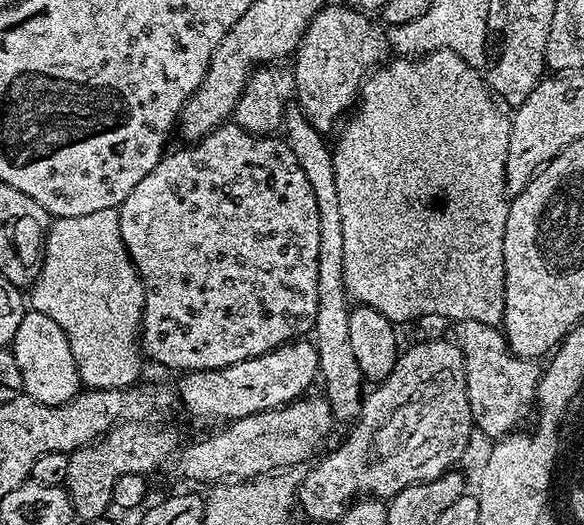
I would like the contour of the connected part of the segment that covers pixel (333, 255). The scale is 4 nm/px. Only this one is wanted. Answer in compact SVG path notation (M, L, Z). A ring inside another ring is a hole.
M295 104L285 109L282 134L290 152L294 152L294 160L298 160L298 168L306 172L306 180L310 180L314 201L318 204L318 312L310 327L310 334L316 344L322 382L324 378L322 394L328 399L333 419L337 423L351 424L360 415L366 379L359 370L358 360L354 358L347 331L350 299L342 272L342 215L338 209L338 184L334 184L332 150L329 143L328 146L324 143L325 135L310 124L310 120Z

